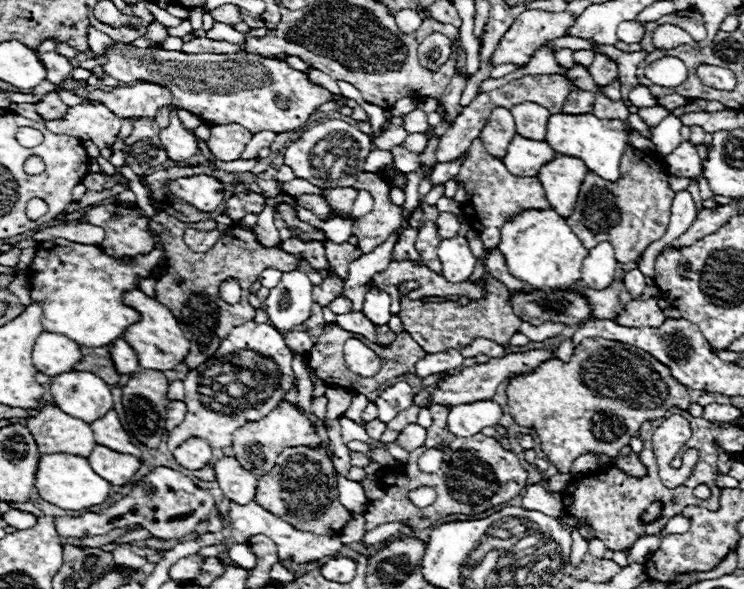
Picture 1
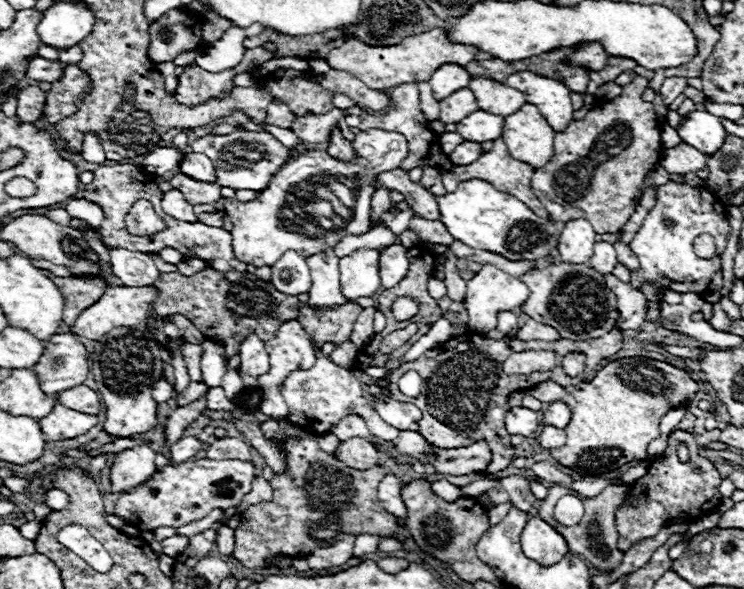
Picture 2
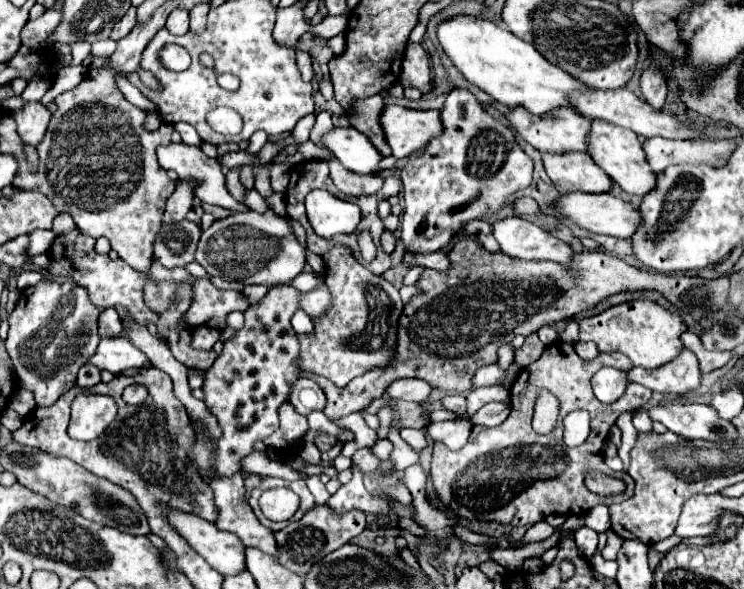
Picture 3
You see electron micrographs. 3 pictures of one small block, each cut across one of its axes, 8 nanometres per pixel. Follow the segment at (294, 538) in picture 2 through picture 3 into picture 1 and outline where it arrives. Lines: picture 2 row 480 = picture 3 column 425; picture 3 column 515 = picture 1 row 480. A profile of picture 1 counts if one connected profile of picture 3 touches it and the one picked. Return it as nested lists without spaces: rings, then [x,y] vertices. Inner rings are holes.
[[[324,442],[318,448],[286,448],[278,456],[272,472],[258,478],[254,500],[262,504],[262,508],[268,508],[268,512],[288,520],[294,528],[320,536],[338,536],[342,528],[352,520],[350,510],[346,510],[338,500],[338,482],[328,446]]]

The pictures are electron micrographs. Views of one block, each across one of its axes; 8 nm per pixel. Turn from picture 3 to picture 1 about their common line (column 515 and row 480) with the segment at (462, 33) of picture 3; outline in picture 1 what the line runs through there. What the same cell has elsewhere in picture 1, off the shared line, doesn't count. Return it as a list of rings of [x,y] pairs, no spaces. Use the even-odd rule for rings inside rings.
[[[42,454],[36,468],[36,492],[50,504],[64,510],[84,510],[108,498],[110,482],[100,478],[86,458],[74,454]]]

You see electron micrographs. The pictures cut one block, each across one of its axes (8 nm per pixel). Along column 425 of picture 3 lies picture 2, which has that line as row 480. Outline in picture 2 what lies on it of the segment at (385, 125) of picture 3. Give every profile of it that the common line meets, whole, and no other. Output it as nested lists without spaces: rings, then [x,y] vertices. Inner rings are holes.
[[[134,446],[118,452],[110,468],[112,492],[120,494],[128,488],[136,488],[136,484],[144,484],[144,480],[150,480],[156,474],[154,458],[156,452],[148,446]]]

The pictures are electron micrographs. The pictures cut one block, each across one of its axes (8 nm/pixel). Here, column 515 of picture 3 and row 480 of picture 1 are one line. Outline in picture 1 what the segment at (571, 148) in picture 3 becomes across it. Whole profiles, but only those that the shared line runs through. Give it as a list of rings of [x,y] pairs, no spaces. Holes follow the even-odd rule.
[[[96,444],[88,456],[88,462],[94,472],[104,476],[110,484],[124,486],[132,480],[134,472],[140,468],[140,460],[132,454],[114,452],[102,444]]]

